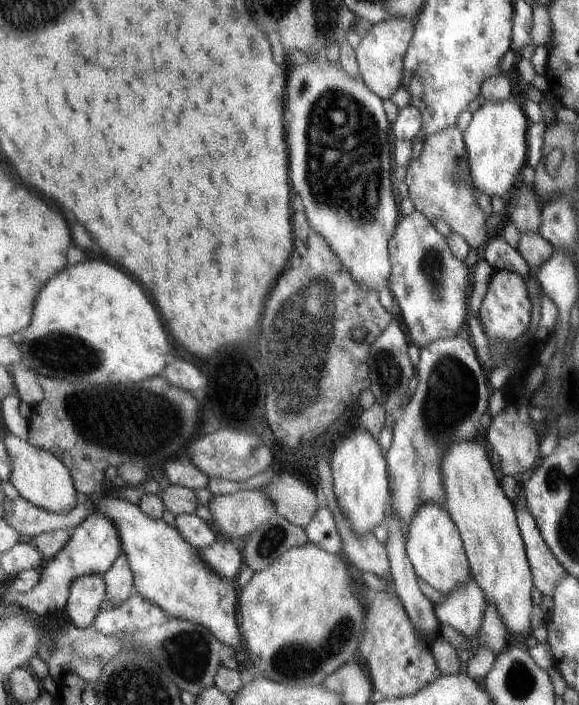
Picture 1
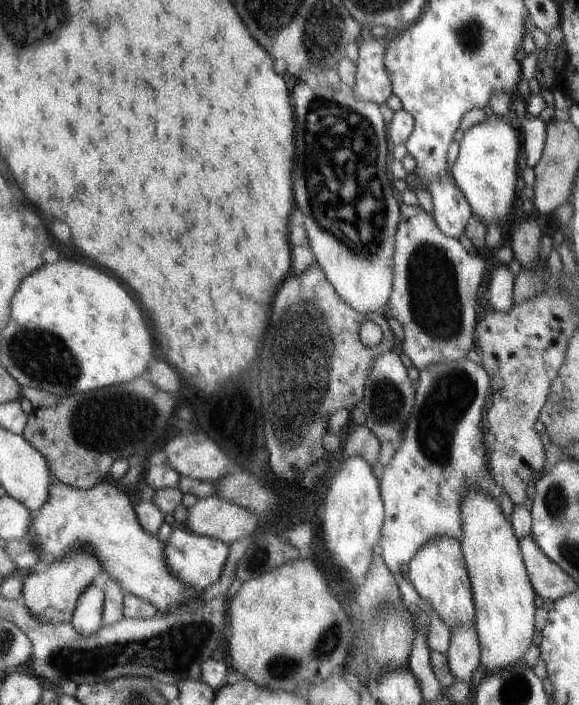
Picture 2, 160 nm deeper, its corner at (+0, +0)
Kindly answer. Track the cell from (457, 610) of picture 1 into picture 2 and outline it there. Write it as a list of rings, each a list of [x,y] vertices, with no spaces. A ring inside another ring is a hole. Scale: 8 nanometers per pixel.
[[[474,622],[472,627],[459,627],[452,631],[446,656],[450,674],[455,680],[470,684],[474,670],[481,665]]]

